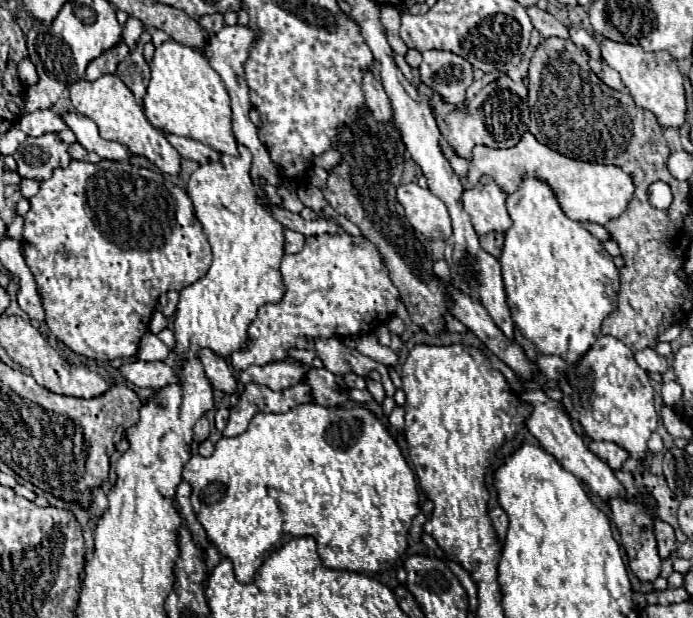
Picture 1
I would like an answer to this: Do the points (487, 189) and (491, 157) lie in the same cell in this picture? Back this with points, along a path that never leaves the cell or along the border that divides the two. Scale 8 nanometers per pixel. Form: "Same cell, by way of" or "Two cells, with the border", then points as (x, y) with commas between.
Two cells, with the border (464, 189), (474, 188), (482, 177), (490, 176), (499, 185), (499, 188), (508, 195)

